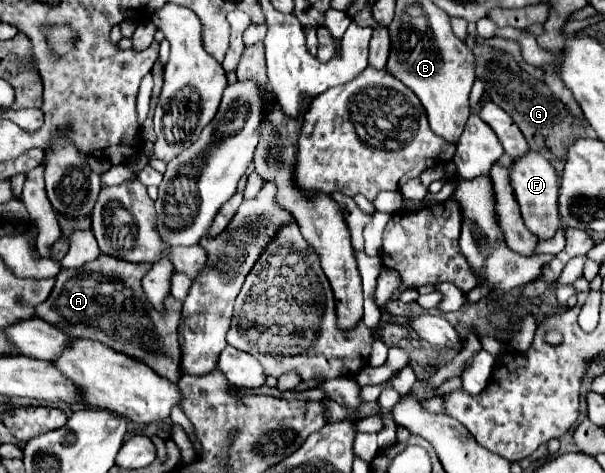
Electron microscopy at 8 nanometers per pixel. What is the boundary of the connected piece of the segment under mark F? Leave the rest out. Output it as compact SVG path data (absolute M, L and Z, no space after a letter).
M529 152L527 156L519 158L511 168L511 186L515 190L525 226L541 240L549 240L559 230L559 210L557 210L557 196L559 196L559 178L551 162L539 152Z

